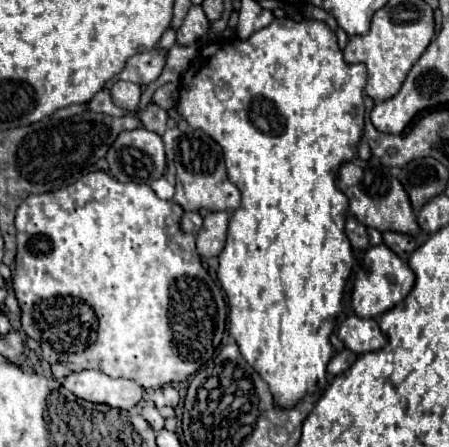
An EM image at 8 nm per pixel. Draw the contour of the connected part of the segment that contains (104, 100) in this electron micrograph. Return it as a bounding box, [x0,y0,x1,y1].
[89,89,127,117]

